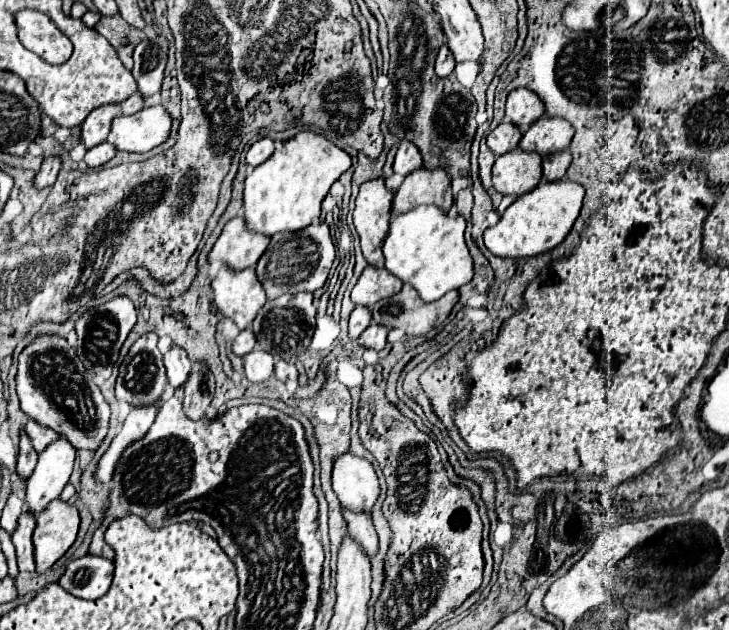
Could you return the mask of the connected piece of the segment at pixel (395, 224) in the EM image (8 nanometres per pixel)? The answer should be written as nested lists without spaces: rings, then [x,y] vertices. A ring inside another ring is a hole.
[[[418,206],[410,212],[394,218],[390,222],[390,232],[388,232],[388,238],[382,248],[384,258],[386,258],[386,270],[392,272],[402,282],[412,284],[424,302],[434,302],[434,300],[442,298],[446,292],[456,290],[456,288],[464,286],[466,282],[470,282],[472,274],[474,274],[472,258],[470,258],[468,246],[464,242],[464,228],[466,228],[466,224],[464,224],[462,216],[448,218],[438,206]]]

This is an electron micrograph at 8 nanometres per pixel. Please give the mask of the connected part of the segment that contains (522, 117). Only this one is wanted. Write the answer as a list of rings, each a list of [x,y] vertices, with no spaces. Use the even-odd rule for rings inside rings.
[[[518,88],[508,94],[506,100],[506,118],[516,124],[522,132],[532,126],[532,122],[544,116],[542,100],[528,88]]]

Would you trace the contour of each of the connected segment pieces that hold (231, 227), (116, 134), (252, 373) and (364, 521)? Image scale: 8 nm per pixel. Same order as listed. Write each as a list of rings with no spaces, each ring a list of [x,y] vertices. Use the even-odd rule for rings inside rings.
[[[236,216],[224,226],[212,252],[208,254],[208,262],[222,262],[224,266],[230,266],[230,270],[250,268],[264,254],[268,240],[270,238],[264,234],[246,230],[244,220]]]
[[[148,106],[132,116],[114,118],[110,142],[116,150],[148,152],[168,138],[170,126],[172,118],[162,106]]]
[[[252,350],[244,356],[244,370],[250,382],[266,382],[274,376],[274,358],[264,350]]]
[[[342,510],[346,522],[348,522],[348,534],[354,536],[354,540],[366,550],[366,556],[372,560],[378,552],[378,536],[372,526],[372,520],[368,514],[352,514],[348,510]]]

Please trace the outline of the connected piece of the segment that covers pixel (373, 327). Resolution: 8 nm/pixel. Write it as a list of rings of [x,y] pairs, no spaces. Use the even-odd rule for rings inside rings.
[[[370,324],[362,336],[358,338],[358,344],[364,346],[364,348],[372,348],[372,350],[382,350],[386,346],[386,334],[388,334],[388,328],[380,326],[380,324]]]

